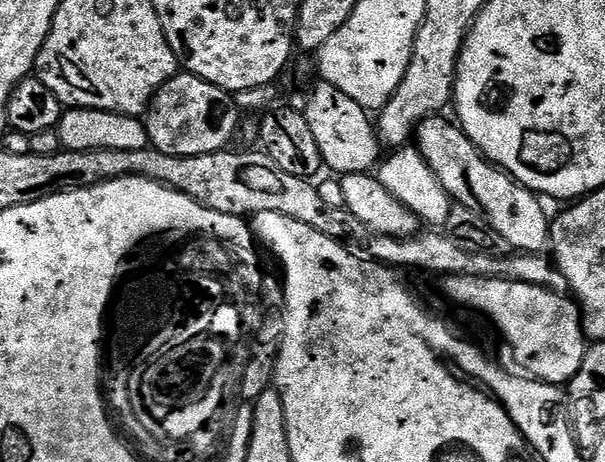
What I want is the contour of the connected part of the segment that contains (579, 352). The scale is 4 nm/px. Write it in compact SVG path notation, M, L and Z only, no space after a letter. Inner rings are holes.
M458 273L443 278L444 293L456 305L465 305L496 324L498 332L504 336L506 344L512 348L512 357L521 365L529 378L542 381L546 385L567 386L573 375L584 362L586 334L582 324L582 314L575 300L563 301L559 292L543 289L521 281L506 281L503 277L477 277L475 273Z

